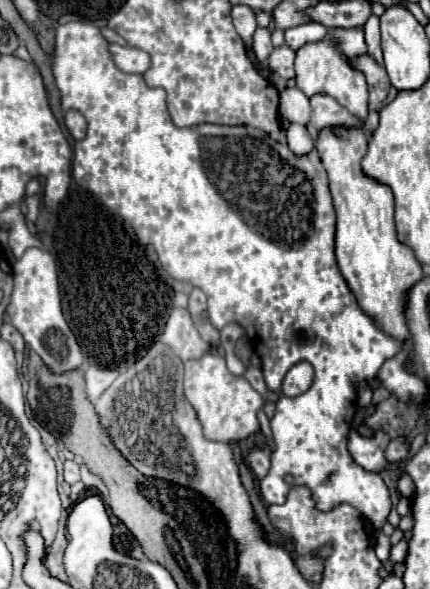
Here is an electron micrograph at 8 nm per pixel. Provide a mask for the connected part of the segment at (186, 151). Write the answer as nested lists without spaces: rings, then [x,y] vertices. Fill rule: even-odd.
[[[70,21],[64,25],[58,25],[56,29],[56,55],[54,55],[54,63],[52,63],[52,71],[56,77],[56,85],[60,89],[62,95],[62,109],[76,109],[80,111],[86,121],[88,121],[88,135],[76,143],[74,147],[74,163],[72,163],[72,177],[74,181],[88,189],[90,193],[94,193],[112,213],[120,215],[126,223],[132,225],[134,233],[138,235],[138,239],[142,243],[150,243],[156,247],[158,259],[162,263],[162,267],[168,271],[170,277],[174,277],[176,281],[188,281],[194,287],[200,287],[206,297],[208,297],[208,317],[210,323],[220,331],[224,329],[228,323],[240,323],[246,329],[246,335],[250,337],[254,349],[258,351],[258,355],[262,357],[262,373],[264,373],[264,381],[266,385],[274,391],[280,393],[282,391],[282,381],[286,377],[286,373],[300,361],[308,361],[314,367],[314,381],[310,385],[310,389],[298,397],[286,397],[280,393],[280,399],[276,403],[276,413],[274,419],[270,421],[272,427],[272,437],[276,443],[276,449],[272,451],[272,467],[270,473],[258,483],[260,485],[260,493],[262,499],[270,505],[274,503],[284,503],[286,495],[290,491],[290,483],[284,481],[286,475],[294,477],[292,485],[306,485],[310,487],[314,501],[318,503],[320,511],[328,511],[330,507],[336,507],[340,503],[350,503],[352,507],[356,507],[376,529],[382,529],[382,525],[388,519],[390,513],[390,493],[388,487],[384,483],[384,479],[378,473],[366,471],[364,467],[356,465],[352,455],[346,449],[346,437],[350,431],[350,421],[356,409],[356,383],[368,381],[372,377],[376,377],[376,373],[380,371],[380,367],[384,365],[384,361],[392,359],[394,355],[398,355],[404,349],[404,343],[394,339],[392,335],[384,333],[376,321],[358,305],[354,293],[350,291],[346,279],[342,277],[338,265],[336,265],[336,257],[334,257],[334,207],[332,207],[332,199],[330,199],[330,191],[328,191],[328,177],[326,171],[322,167],[319,154],[310,151],[308,155],[288,155],[288,157],[278,157],[278,141],[274,141],[272,137],[268,137],[264,131],[256,129],[256,127],[248,127],[248,125],[238,125],[238,127],[226,127],[226,125],[196,125],[196,127],[188,127],[188,129],[180,129],[172,123],[168,107],[166,107],[166,91],[164,89],[154,89],[148,87],[144,83],[142,75],[130,75],[124,73],[116,67],[112,53],[108,49],[108,41],[100,35],[100,29],[94,25],[86,25],[82,21]],[[304,331],[308,335],[308,341],[298,341],[296,335]]]

